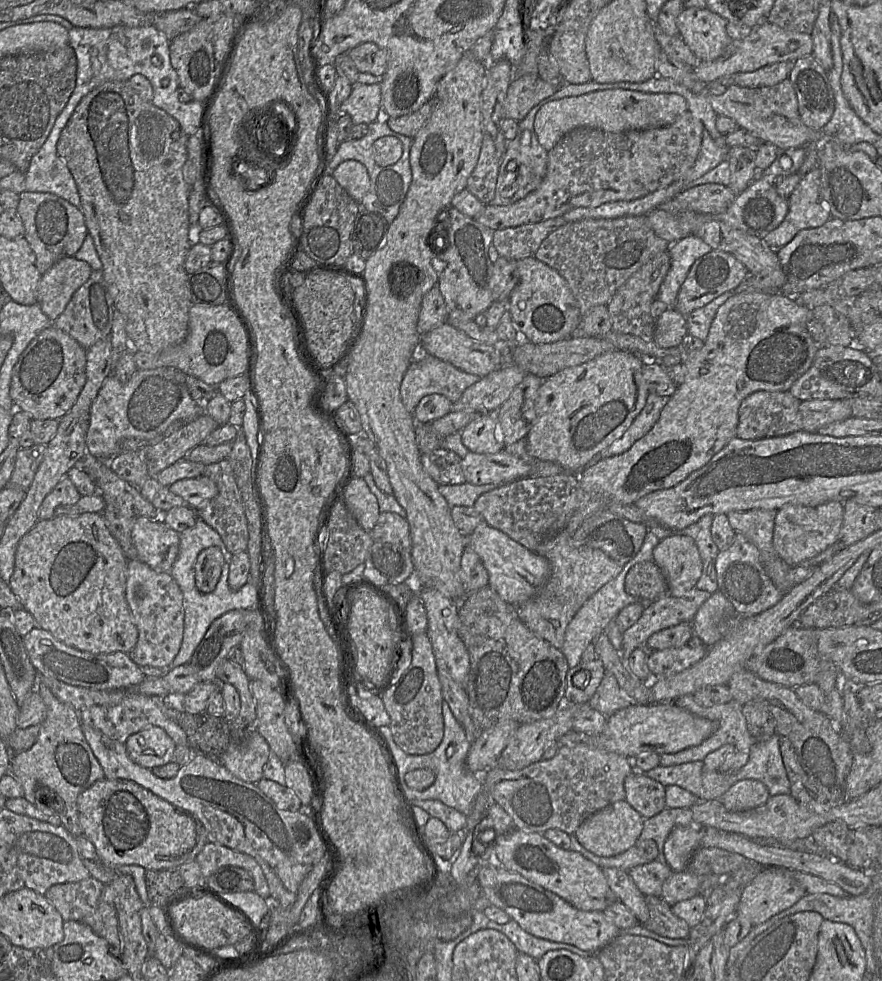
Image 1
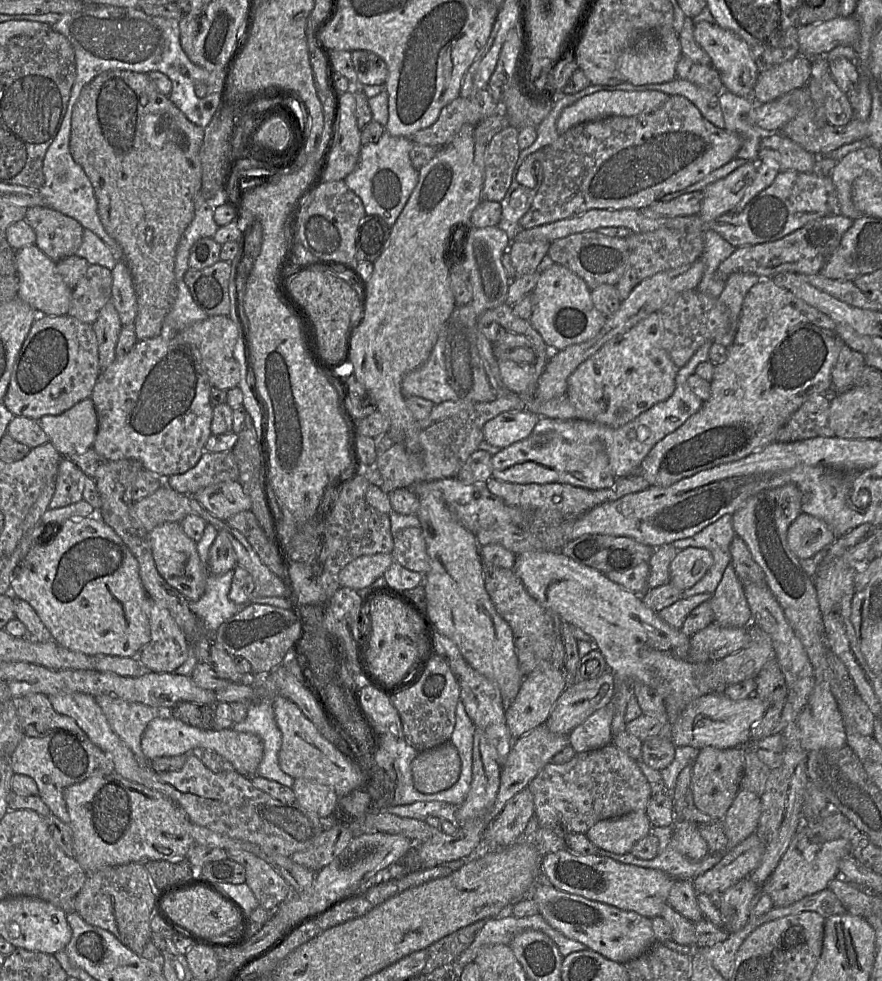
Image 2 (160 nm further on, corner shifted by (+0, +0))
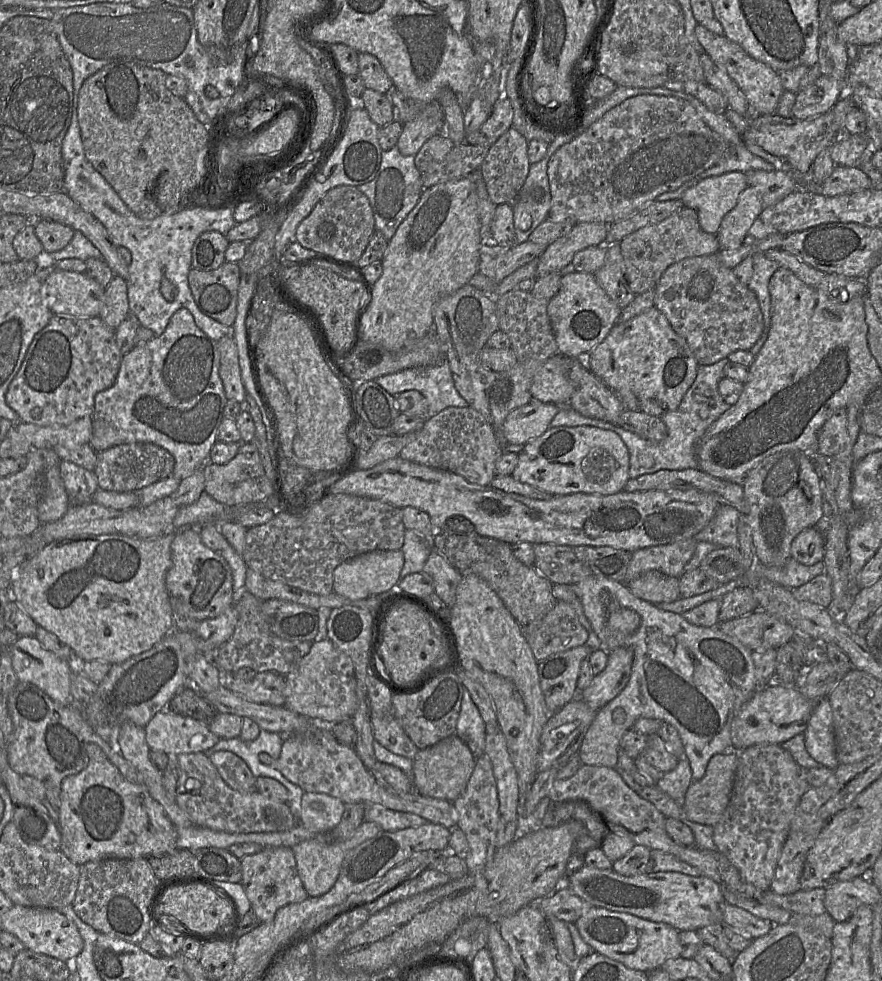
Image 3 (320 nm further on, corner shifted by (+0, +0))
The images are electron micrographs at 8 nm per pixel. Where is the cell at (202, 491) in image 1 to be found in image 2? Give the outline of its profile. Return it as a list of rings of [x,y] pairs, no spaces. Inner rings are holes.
[[[238,481],[221,482],[206,487],[192,496],[204,509],[219,520],[250,511],[252,503]]]

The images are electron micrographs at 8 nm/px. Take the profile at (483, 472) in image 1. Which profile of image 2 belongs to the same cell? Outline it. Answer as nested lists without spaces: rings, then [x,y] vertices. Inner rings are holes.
[[[557,432],[531,434],[492,455],[492,477],[516,484],[563,483],[591,490],[612,486],[616,477],[611,472],[605,448],[600,443],[575,443]]]

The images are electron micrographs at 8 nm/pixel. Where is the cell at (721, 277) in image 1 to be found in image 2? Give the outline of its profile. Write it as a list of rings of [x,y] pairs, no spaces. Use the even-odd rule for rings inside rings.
[[[839,214],[827,215],[810,221],[787,236],[763,244],[736,247],[734,252],[722,261],[715,274],[727,281],[733,273],[750,273],[763,278],[772,278],[781,273],[800,275],[818,273],[829,255],[837,248],[844,233],[852,226],[851,218]]]

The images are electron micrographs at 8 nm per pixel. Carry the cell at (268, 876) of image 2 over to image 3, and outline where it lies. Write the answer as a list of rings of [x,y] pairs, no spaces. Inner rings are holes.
[[[264,848],[259,853],[244,856],[240,861],[241,884],[260,923],[273,920],[276,912],[283,906],[299,903],[308,898],[298,875],[292,848]]]

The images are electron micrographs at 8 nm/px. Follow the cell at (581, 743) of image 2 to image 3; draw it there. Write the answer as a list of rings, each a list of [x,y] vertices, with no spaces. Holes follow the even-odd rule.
[[[593,574],[574,585],[584,613],[602,647],[607,651],[627,647],[634,654],[628,684],[616,698],[597,711],[584,737],[578,752],[581,761],[586,765],[615,769],[624,733],[631,729],[639,718],[655,718],[676,728],[692,770],[692,778],[694,781],[701,779],[712,756],[734,750],[731,741],[731,722],[741,707],[759,689],[752,651],[736,638],[723,633],[717,626],[691,624],[682,614],[664,611],[656,604],[635,596],[623,582]]]

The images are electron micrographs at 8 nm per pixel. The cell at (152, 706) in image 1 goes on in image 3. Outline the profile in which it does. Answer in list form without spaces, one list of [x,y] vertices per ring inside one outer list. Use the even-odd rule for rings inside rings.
[[[220,750],[208,755],[223,780],[233,789],[242,793],[258,791],[256,777],[243,759],[230,751]]]

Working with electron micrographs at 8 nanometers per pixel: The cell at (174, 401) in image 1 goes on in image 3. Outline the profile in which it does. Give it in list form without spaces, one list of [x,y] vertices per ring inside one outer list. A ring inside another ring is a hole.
[[[186,308],[176,311],[162,335],[134,346],[121,362],[113,386],[95,396],[90,445],[97,452],[130,443],[152,443],[169,451],[175,458],[172,476],[182,480],[209,462],[212,447],[225,417],[227,397],[219,374],[220,351],[218,341],[210,339],[195,323]]]

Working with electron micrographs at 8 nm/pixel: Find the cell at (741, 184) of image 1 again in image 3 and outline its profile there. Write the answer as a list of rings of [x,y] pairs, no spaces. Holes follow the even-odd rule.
[[[733,171],[703,179],[685,191],[681,200],[696,212],[703,231],[717,235],[722,219],[747,187],[746,173]]]

